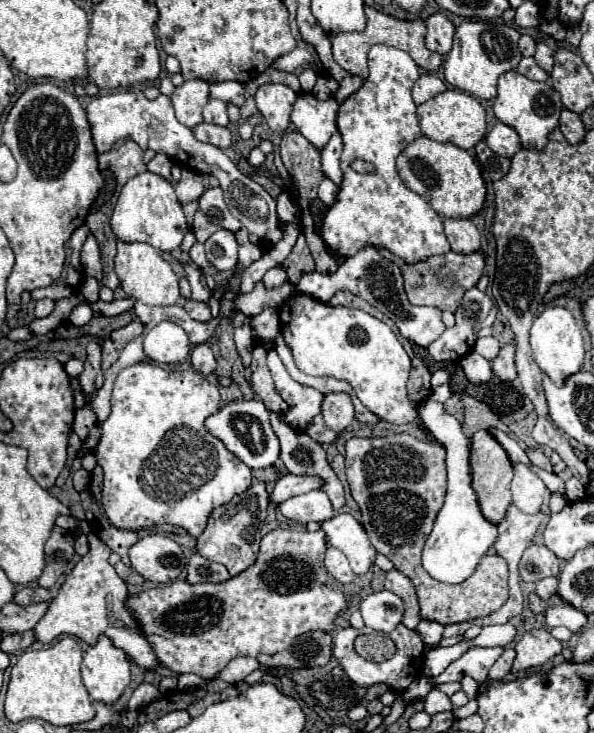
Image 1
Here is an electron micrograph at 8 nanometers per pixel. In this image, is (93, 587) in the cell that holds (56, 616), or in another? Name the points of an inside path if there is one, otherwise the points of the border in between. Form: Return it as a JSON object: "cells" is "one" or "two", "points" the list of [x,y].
{"cells":"one","points":[[86,584]]}

